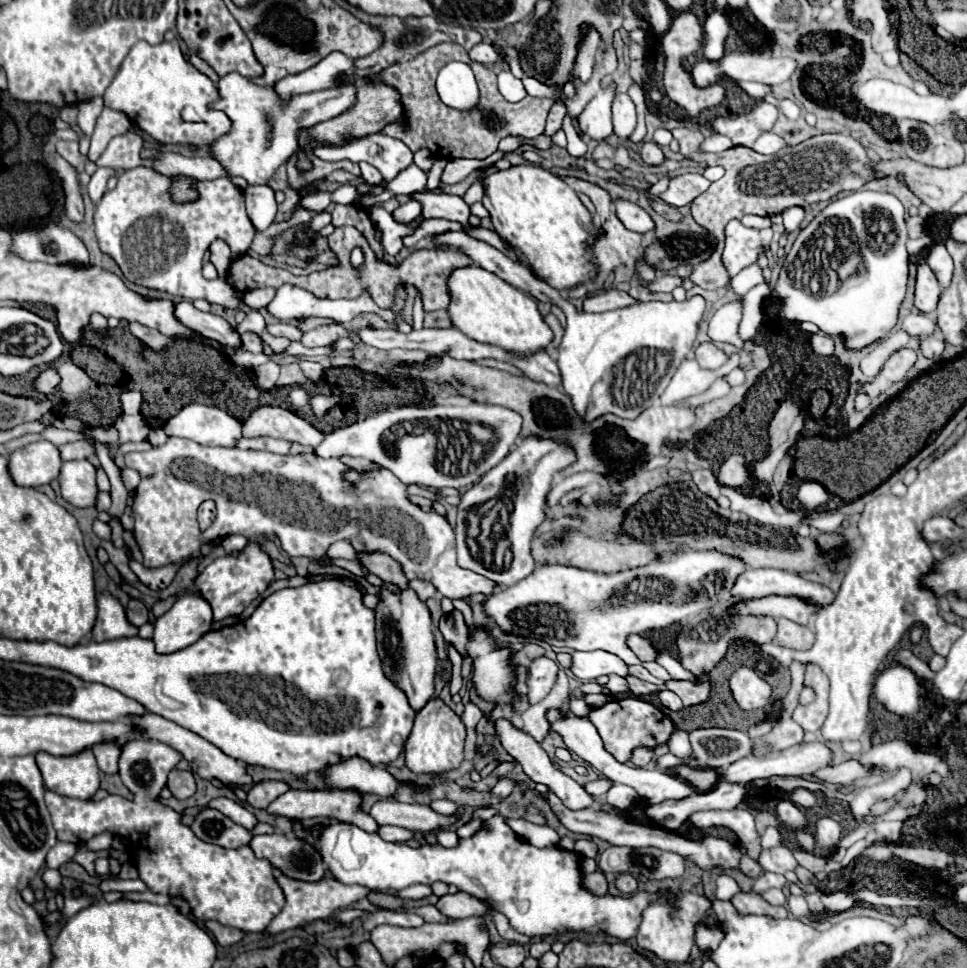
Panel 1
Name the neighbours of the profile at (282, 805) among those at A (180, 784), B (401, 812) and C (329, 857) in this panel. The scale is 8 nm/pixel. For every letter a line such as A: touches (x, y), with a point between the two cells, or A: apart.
A: apart
B: touches (373, 818)
C: touches (356, 825)

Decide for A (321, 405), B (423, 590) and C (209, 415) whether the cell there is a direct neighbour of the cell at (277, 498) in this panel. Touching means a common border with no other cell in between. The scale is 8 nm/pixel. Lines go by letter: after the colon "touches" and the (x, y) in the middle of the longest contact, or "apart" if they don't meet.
A: apart
B: touches (426, 580)
C: touches (200, 442)

